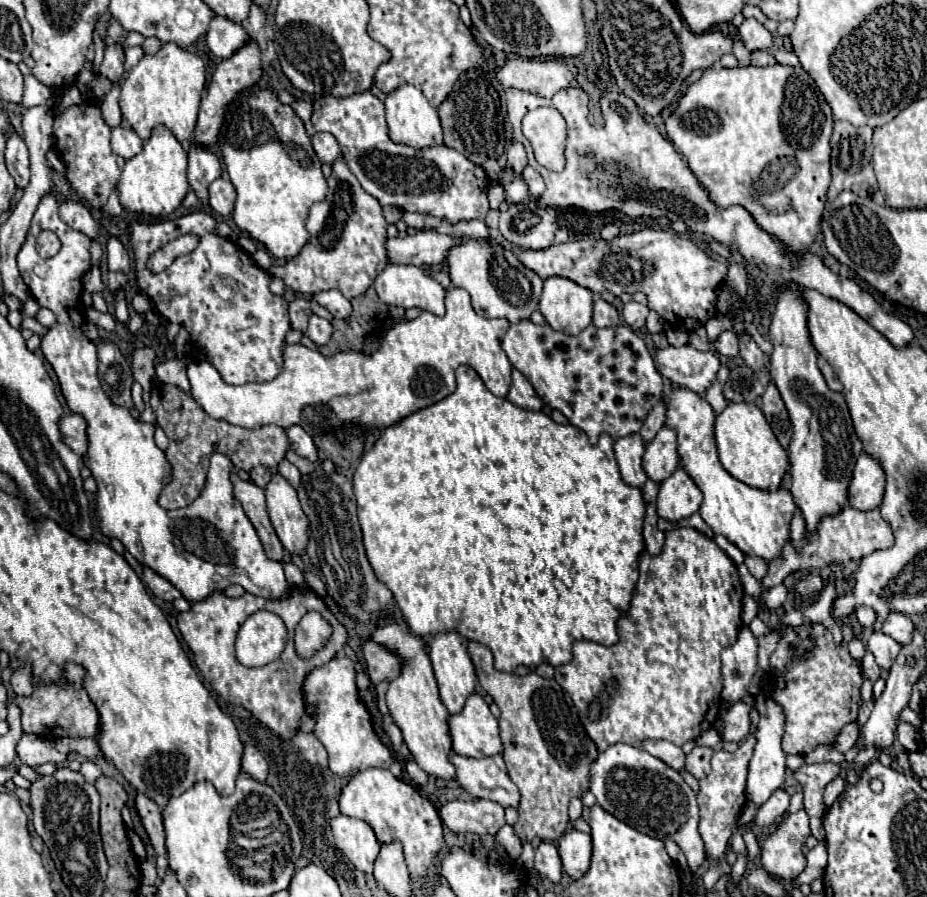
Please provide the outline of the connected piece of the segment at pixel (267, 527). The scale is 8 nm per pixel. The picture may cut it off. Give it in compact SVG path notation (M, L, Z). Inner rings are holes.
M231 471L229 479L233 483L233 495L241 501L243 511L247 513L253 527L257 529L257 535L259 535L269 559L281 561L283 559L283 545L281 545L279 537L275 535L275 529L269 521L263 489L257 487L253 481L243 481L235 471Z

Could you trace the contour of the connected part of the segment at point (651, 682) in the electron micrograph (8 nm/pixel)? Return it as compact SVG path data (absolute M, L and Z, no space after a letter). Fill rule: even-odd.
M679 527L675 531L667 531L665 533L665 545L663 545L659 555L651 557L647 551L641 553L639 571L641 571L641 575L639 575L639 581L637 581L637 587L635 587L631 609L625 615L625 619L619 619L619 643L615 643L613 647L605 647L605 645L592 641L577 641L573 645L573 659L565 665L555 667L555 681L569 695L573 695L579 719L583 723L583 729L587 731L587 735L595 743L597 751L605 751L613 743L627 743L627 745L633 745L633 747L641 747L643 741L647 741L647 739L665 739L665 741L671 741L671 743L681 747L683 743L687 743L691 739L697 739L703 731L711 729L711 723L709 723L711 703L713 703L713 721L715 721L717 713L719 713L719 699L721 699L721 651L725 647L729 647L729 643L733 643L733 639L737 639L737 631L741 629L743 585L741 585L737 567L735 567L733 559L713 539L705 537L697 529Z

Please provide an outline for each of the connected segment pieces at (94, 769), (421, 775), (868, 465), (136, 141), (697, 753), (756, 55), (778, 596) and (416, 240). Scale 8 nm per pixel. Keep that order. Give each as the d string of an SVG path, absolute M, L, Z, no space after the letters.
M85 761L79 771L83 773L83 777L85 777L89 783L95 783L95 779L99 779L99 775L101 775L101 769L99 769L93 761Z
M407 761L407 763L405 763L405 771L407 771L407 775L409 775L415 783L419 783L419 785L427 781L427 773L425 773L421 767L417 767L417 763Z
M865 451L859 455L853 479L849 485L849 503L859 511L869 511L881 505L885 493L885 471L877 459L871 455L865 455Z
M119 125L119 127L111 129L111 147L123 159L131 159L137 153L141 153L143 141L139 139L139 135L133 129L125 129Z
M693 747L693 751L687 755L687 763L685 763L685 769L695 775L697 779L703 779L709 771L711 771L711 765L709 765L709 759L713 755L713 749L711 747Z
M751 51L751 65L759 65L759 67L765 67L765 65L773 65L777 63L767 51Z
M773 587L767 595L765 595L765 603L769 609L779 609L779 605L783 603L783 595L785 595L785 589L783 587Z
M419 231L417 235L389 239L387 253L391 263L437 267L447 261L445 255L449 255L449 247L457 247L457 243L465 243L465 239L453 235L441 235L437 231Z

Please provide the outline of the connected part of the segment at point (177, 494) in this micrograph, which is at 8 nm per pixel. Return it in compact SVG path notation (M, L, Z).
M155 385L151 391L151 407L157 415L157 425L169 437L165 459L169 461L171 475L159 495L159 503L165 509L187 507L189 503L197 499L197 495L203 489L205 475L209 469L209 457L213 451L229 455L235 469L251 471L255 465L277 467L277 463L285 457L285 451L289 449L285 429L275 427L275 425L267 425L261 429L245 429L245 427L229 425L227 421L217 421L209 417L189 393L185 393L183 389L175 385L173 385L173 397L169 389L169 401L163 397L161 385Z

